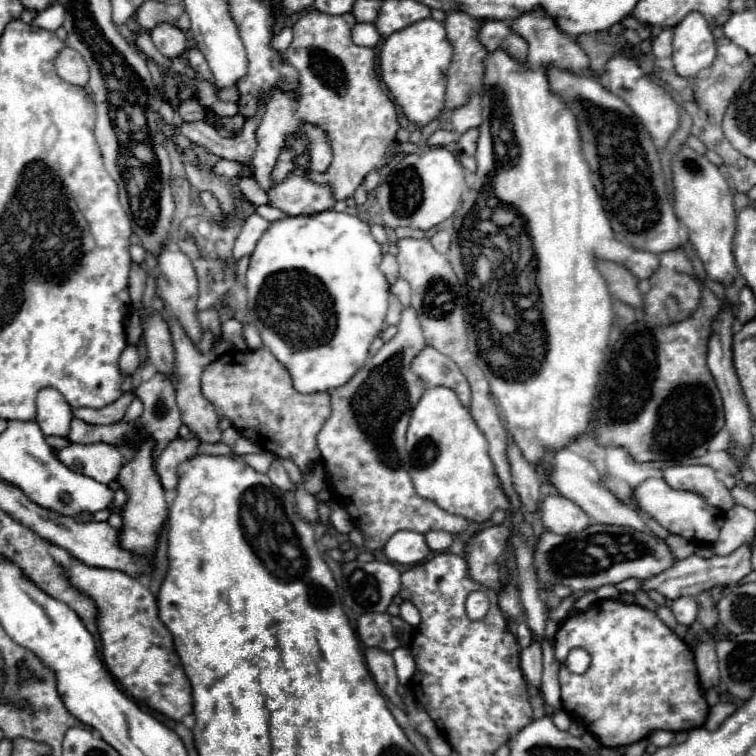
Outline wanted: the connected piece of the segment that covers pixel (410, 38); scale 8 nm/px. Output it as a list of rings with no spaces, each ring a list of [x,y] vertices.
[[[434,18],[414,22],[404,30],[388,36],[380,50],[382,82],[402,108],[404,116],[418,128],[428,126],[442,116],[446,100],[446,72],[452,62],[454,48],[446,38],[446,28]]]

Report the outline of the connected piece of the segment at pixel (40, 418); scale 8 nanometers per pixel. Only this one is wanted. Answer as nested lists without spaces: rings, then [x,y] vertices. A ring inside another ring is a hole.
[[[42,388],[36,396],[36,422],[40,430],[48,436],[66,436],[70,428],[70,404],[54,388]]]

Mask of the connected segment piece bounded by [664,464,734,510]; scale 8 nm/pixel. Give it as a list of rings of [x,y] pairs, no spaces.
[[[668,466],[664,470],[664,480],[674,490],[690,490],[702,494],[710,506],[716,506],[720,510],[730,510],[730,506],[734,506],[728,488],[710,466]]]

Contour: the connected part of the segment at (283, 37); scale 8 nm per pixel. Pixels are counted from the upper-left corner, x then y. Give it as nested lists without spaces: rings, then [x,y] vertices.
[[[286,26],[278,36],[274,36],[272,48],[274,48],[276,52],[284,52],[284,50],[290,46],[290,42],[292,42],[292,26]]]

